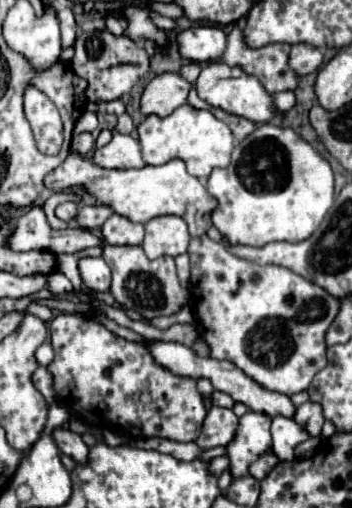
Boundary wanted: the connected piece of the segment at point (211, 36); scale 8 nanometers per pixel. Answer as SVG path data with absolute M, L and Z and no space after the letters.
M199 25L179 35L179 53L195 63L221 59L227 47L227 35L217 25Z

